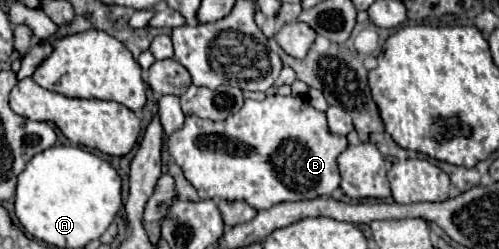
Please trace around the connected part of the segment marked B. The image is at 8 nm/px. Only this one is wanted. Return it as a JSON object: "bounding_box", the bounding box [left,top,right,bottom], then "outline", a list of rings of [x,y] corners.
{"bounding_box":[167,96,347,210],"outline":[[[267,96],[265,100],[245,100],[245,106],[223,122],[203,120],[199,116],[185,116],[183,128],[167,138],[167,150],[185,178],[195,186],[199,198],[245,200],[257,210],[267,210],[285,200],[307,200],[331,194],[339,188],[337,156],[347,148],[347,138],[331,134],[325,112],[315,110],[301,96]]]}

